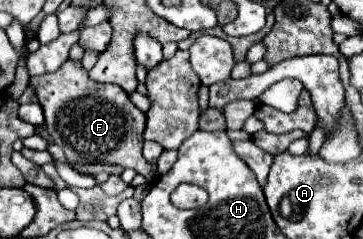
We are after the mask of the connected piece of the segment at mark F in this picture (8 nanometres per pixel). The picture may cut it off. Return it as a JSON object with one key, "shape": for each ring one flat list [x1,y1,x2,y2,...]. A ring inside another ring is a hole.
{"shape":[[67,60,57,72,31,76,29,86,35,90,43,106,45,126,49,128,53,142,63,148,69,162,109,162,121,168,133,168,149,182,157,178,155,166,147,164,141,154,145,114,131,104,125,90,117,84,93,82,79,60]]}

